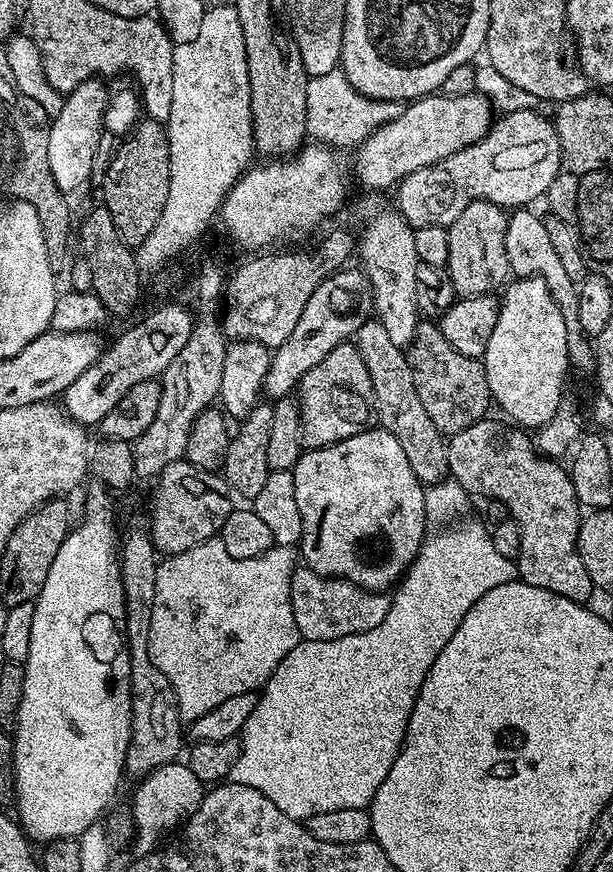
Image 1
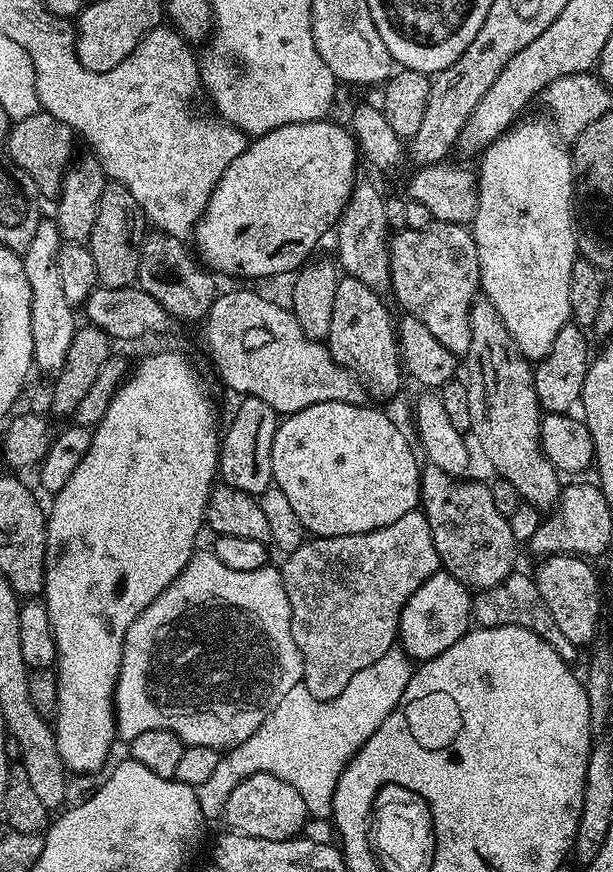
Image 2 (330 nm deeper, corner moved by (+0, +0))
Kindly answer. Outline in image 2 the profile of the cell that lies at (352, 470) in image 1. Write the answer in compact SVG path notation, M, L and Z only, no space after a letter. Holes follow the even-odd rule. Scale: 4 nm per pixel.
M318 402L318 403L317 403L317 404L315 404L315 405L314 405L314 406L306 406L306 410L298 410L298 411L297 411L297 412L293 412L293 413L291 413L291 414L288 414L288 415L285 415L285 416L284 416L284 417L283 417L283 419L281 419L281 420L280 420L280 421L279 421L279 423L277 423L277 425L276 425L276 433L275 433L275 434L274 434L274 446L273 446L273 447L272 447L272 478L273 478L273 481L274 481L274 484L275 484L275 487L278 487L278 488L280 488L280 489L281 489L281 490L282 490L282 491L284 491L284 493L285 493L285 494L286 494L286 502L290 502L290 507L292 507L292 508L293 508L293 509L294 509L294 511L295 511L295 512L297 512L297 514L298 514L298 518L299 518L299 519L300 519L300 521L302 521L302 526L303 526L303 527L304 527L304 530L305 530L305 533L308 533L308 534L311 534L311 535L312 535L312 536L313 536L313 537L317 537L317 536L349 536L349 535L350 535L350 534L362 534L362 533L363 533L363 532L369 532L369 531L370 531L370 530L378 530L378 529L379 529L379 528L385 528L385 527L386 527L386 526L390 526L390 525L391 525L391 524L393 524L393 523L394 523L394 522L398 522L398 518L402 518L402 514L410 514L410 513L411 513L411 512L415 512L415 511L417 511L417 508L418 508L418 505L419 505L419 504L420 504L420 473L421 473L421 471L422 471L422 468L421 468L421 465L420 465L420 464L419 464L419 463L418 463L418 464L417 464L417 465L416 465L416 456L417 456L417 453L416 453L416 452L415 452L415 451L414 451L414 448L413 448L413 452L414 452L414 453L412 453L412 448L411 448L411 446L410 446L410 445L408 445L408 440L407 440L407 438L406 438L406 437L404 437L404 432L403 432L403 430L402 430L402 429L400 429L400 428L399 428L399 426L398 426L398 425L396 425L396 424L395 424L395 422L394 422L394 421L392 421L392 420L391 420L391 418L390 418L390 417L388 417L388 416L387 416L387 414L386 414L386 413L384 413L384 412L379 412L379 410L378 410L378 409L376 409L376 408L368 408L368 407L369 407L369 406L365 406L365 405L364 405L364 404L347 404L347 403L346 403L346 402Z

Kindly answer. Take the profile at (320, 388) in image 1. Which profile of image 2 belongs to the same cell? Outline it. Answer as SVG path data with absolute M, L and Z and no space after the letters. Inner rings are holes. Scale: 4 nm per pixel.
M345 275L337 282L334 295L334 312L326 347L333 358L352 373L364 385L367 395L392 396L400 388L402 361L398 347L398 332L394 327L394 316L388 313L380 301L381 293L366 286L356 276Z

